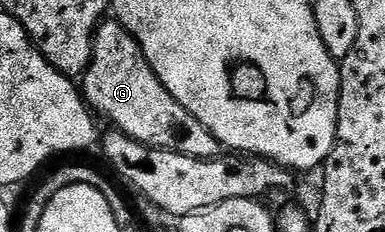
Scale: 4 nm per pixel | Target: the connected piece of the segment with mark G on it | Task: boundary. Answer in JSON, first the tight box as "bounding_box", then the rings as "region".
{"bounding_box":[82,18,221,158],"region":[[[114,18],[105,19],[97,27],[92,37],[92,55],[82,73],[83,80],[84,103],[97,117],[105,116],[115,131],[125,132],[148,148],[164,148],[180,156],[216,158],[221,155],[220,140],[162,86],[136,39]]]}

